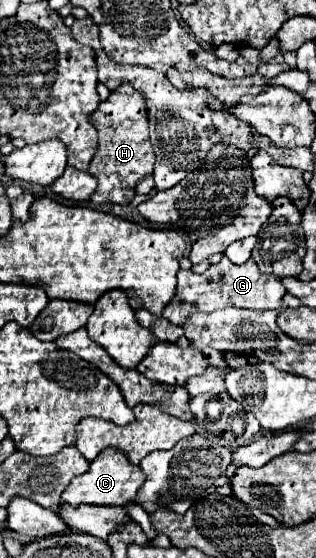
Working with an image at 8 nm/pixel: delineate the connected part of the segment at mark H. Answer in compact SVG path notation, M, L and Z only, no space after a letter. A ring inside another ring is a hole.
M121 84L109 94L105 102L99 104L97 112L91 116L93 126L99 134L99 150L91 162L89 174L97 178L97 192L89 198L91 202L111 202L129 204L135 194L135 184L153 172L155 154L149 142L149 120L145 110L145 100L129 84Z

